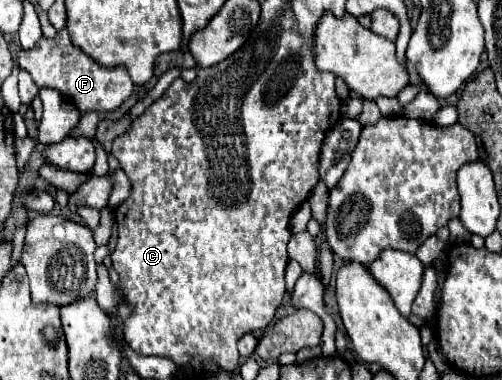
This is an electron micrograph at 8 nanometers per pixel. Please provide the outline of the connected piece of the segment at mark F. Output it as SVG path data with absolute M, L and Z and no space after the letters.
M67 28L59 30L53 38L41 38L31 50L19 50L17 64L21 70L31 74L39 88L57 90L81 114L91 110L115 112L135 92L133 80L129 80L129 72L125 72L125 68L105 68L93 62L91 56L81 52L81 48L73 48Z

